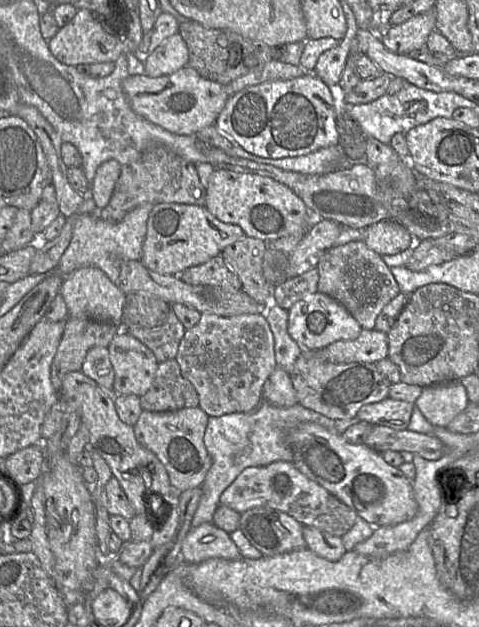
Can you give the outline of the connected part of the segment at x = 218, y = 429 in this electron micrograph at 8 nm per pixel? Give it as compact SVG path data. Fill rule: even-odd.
M262 402L251 412L209 417L203 440L212 459L212 465L201 486L202 495L191 528L212 522L214 512L220 506L221 494L244 469L266 466L277 461L293 462L293 453L285 441L285 436L299 424L307 422L334 431L334 420L304 408L298 403L291 407L278 407Z

